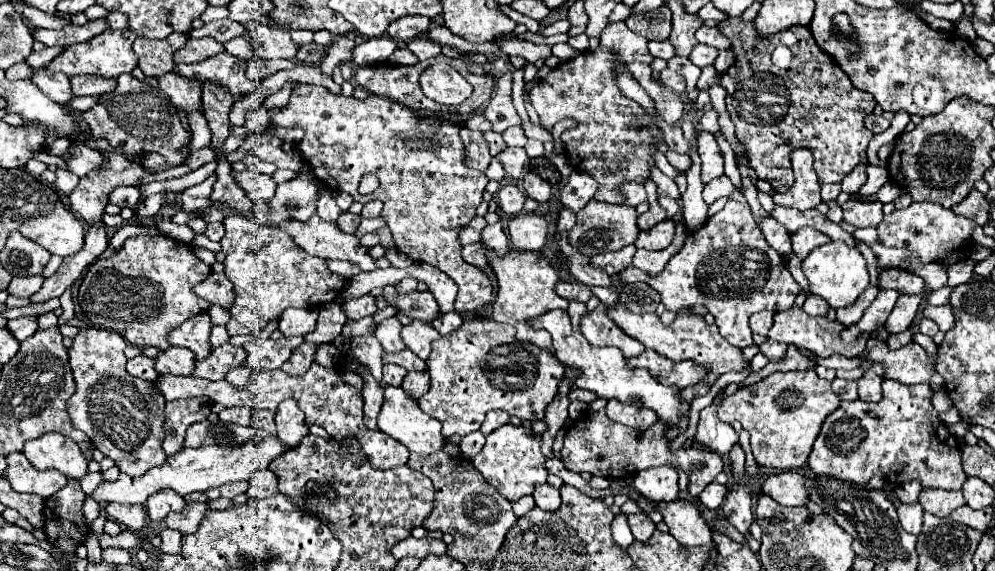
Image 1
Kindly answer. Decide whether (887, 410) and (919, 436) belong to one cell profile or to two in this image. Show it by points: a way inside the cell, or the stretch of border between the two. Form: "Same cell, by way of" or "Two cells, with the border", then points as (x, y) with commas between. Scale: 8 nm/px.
Same cell, by way of (899, 425)

